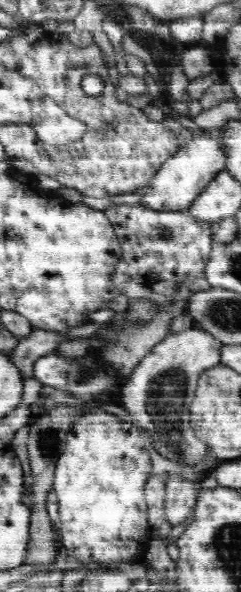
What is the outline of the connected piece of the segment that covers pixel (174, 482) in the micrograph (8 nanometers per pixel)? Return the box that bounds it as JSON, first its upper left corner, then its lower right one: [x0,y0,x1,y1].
[165,477,198,527]

